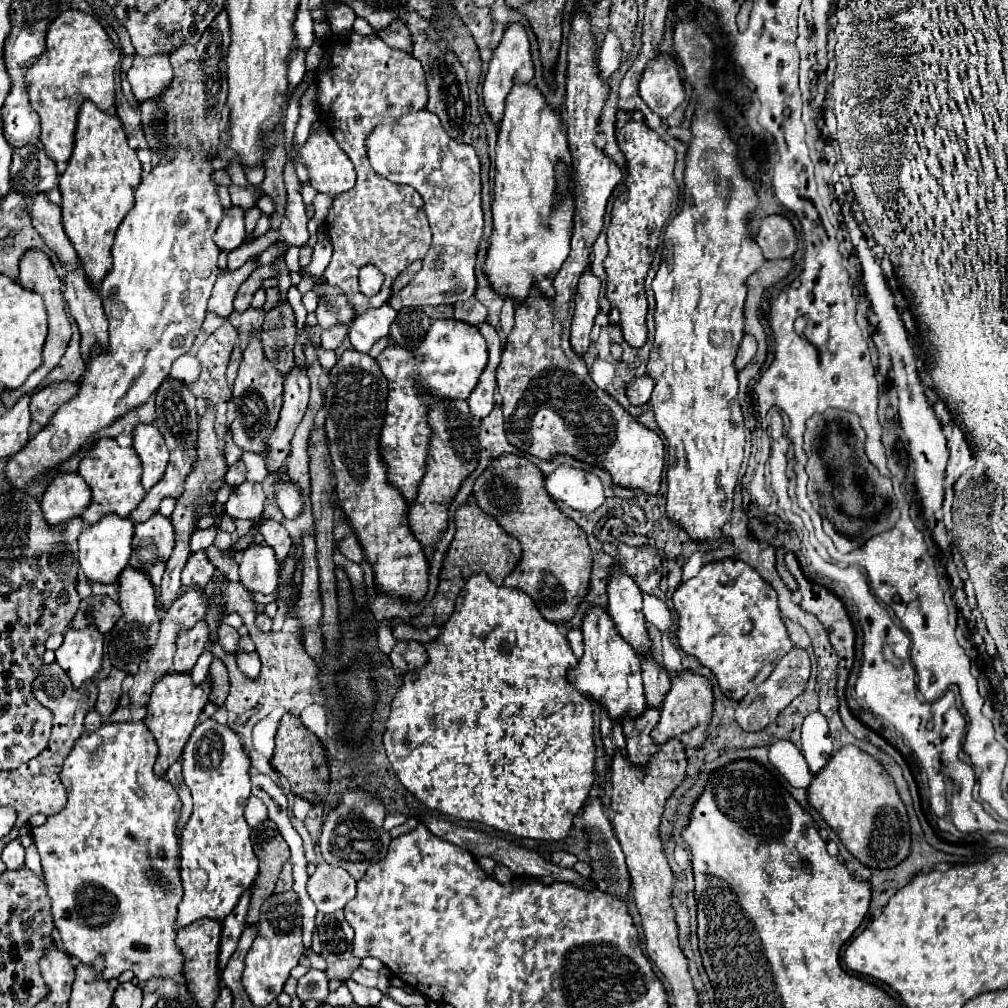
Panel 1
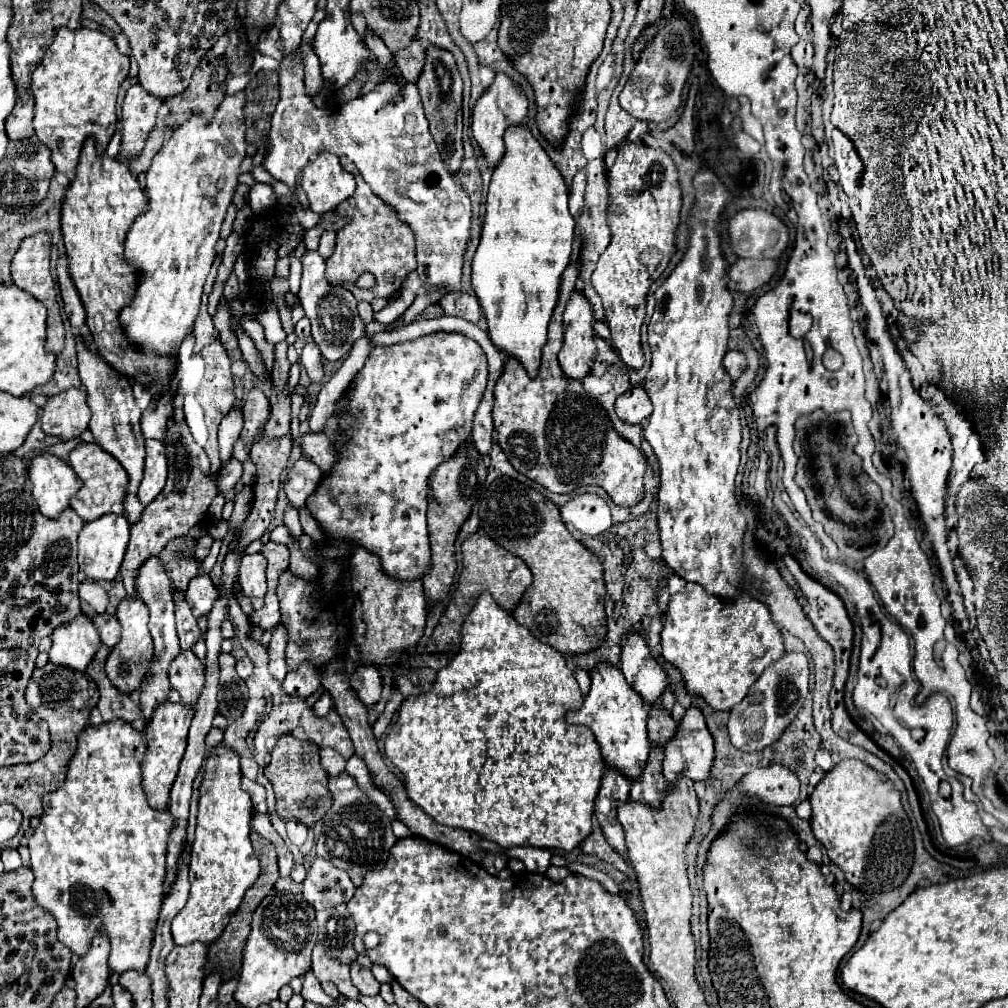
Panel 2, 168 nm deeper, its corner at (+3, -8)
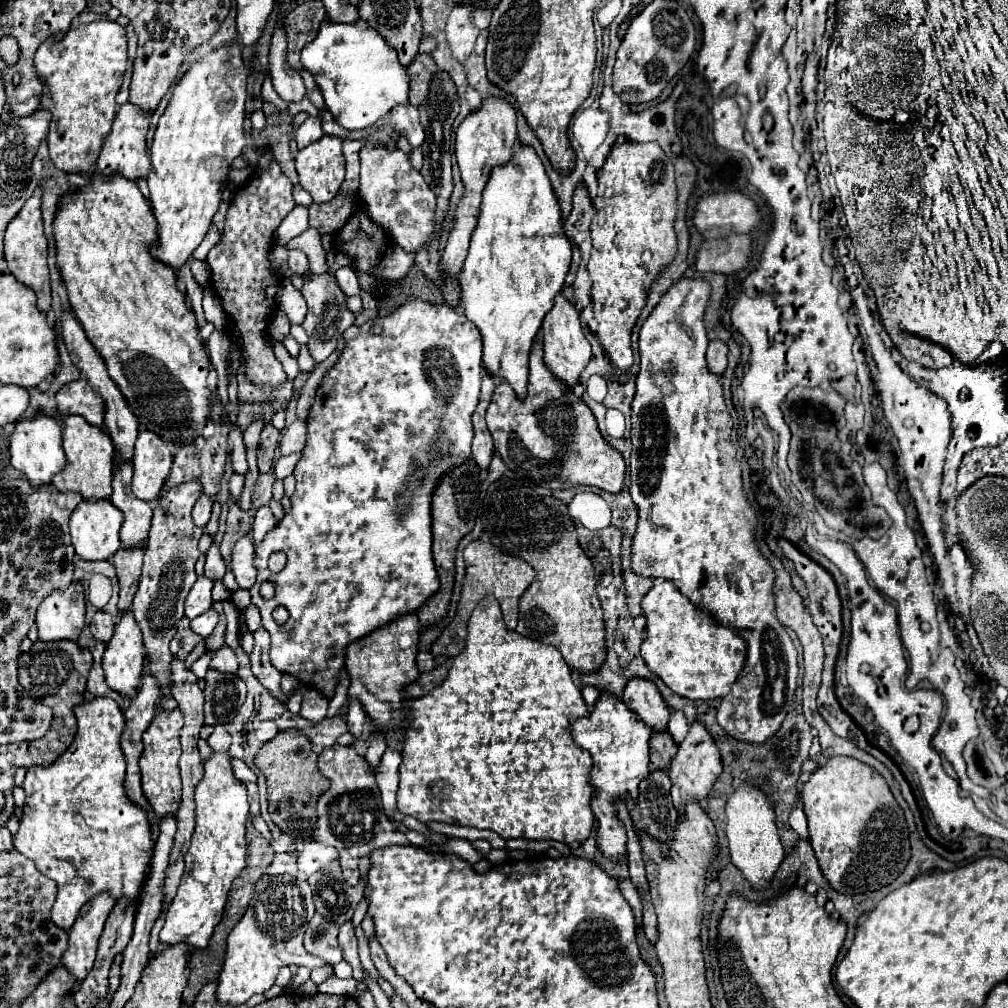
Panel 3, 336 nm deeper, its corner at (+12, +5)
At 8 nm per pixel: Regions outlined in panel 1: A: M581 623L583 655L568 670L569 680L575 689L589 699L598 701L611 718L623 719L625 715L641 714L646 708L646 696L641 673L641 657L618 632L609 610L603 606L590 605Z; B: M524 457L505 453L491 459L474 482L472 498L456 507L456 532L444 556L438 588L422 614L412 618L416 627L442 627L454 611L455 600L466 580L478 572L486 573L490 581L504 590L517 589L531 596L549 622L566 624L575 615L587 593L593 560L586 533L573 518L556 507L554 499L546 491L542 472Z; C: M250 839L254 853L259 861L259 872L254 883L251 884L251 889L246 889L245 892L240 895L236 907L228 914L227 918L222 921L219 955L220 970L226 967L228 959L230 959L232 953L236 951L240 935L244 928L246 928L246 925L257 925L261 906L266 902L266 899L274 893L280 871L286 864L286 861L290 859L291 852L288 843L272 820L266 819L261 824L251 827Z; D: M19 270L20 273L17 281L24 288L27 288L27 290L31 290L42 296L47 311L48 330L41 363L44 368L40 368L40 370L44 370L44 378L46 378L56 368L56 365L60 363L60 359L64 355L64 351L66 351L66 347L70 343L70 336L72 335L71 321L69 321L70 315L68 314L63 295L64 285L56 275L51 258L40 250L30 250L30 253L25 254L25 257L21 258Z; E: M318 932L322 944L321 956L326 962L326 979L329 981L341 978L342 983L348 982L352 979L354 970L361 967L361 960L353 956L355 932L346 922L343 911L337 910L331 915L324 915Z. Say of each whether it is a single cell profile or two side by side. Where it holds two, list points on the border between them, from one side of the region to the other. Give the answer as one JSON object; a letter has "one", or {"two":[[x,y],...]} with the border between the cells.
{"A":"one","B":{"two":[[472,497],[510,536],[517,539],[520,547],[515,566],[502,579],[503,587]]},"C":{"two":[[251,889],[249,906],[245,915],[247,924]]},"D":"one","E":"one"}

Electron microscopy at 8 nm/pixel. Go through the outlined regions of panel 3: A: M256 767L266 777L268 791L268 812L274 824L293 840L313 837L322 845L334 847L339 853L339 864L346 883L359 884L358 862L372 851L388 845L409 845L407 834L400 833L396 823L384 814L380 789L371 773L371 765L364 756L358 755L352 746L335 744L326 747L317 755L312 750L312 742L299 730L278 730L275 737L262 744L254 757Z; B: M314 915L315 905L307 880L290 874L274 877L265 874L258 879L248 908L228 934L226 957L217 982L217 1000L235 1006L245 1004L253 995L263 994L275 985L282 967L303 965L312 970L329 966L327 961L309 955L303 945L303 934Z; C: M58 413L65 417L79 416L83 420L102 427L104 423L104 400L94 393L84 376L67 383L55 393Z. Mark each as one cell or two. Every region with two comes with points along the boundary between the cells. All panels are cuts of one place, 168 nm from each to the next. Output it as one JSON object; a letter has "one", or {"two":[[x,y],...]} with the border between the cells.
{"A":{"two":[[319,755],[317,767],[329,780],[329,784],[316,801],[316,820],[312,836]]},"B":"one","C":"one"}

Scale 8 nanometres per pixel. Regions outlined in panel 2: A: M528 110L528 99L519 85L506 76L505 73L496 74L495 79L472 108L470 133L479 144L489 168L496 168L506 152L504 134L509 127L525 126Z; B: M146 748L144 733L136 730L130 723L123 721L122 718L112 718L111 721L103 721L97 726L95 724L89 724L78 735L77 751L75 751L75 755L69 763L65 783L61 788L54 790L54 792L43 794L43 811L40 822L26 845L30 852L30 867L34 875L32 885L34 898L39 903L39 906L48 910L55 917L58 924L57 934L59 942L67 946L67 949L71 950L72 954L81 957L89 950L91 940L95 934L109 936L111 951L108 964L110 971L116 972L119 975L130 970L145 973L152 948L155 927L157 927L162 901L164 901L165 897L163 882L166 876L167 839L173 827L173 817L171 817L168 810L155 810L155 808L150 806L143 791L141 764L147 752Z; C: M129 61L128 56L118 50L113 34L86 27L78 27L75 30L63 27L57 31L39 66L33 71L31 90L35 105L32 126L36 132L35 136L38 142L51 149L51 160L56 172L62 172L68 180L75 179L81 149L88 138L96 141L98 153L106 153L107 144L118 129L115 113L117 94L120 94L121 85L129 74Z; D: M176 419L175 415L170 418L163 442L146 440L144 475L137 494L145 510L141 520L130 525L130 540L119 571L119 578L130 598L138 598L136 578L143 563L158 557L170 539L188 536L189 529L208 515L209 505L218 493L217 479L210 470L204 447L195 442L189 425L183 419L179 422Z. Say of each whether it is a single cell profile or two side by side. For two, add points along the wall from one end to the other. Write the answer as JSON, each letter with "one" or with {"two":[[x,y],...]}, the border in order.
{"A":"one","B":"one","C":"one","D":{"two":[[164,441],[163,445],[167,461],[165,484],[158,495],[144,507]]}}

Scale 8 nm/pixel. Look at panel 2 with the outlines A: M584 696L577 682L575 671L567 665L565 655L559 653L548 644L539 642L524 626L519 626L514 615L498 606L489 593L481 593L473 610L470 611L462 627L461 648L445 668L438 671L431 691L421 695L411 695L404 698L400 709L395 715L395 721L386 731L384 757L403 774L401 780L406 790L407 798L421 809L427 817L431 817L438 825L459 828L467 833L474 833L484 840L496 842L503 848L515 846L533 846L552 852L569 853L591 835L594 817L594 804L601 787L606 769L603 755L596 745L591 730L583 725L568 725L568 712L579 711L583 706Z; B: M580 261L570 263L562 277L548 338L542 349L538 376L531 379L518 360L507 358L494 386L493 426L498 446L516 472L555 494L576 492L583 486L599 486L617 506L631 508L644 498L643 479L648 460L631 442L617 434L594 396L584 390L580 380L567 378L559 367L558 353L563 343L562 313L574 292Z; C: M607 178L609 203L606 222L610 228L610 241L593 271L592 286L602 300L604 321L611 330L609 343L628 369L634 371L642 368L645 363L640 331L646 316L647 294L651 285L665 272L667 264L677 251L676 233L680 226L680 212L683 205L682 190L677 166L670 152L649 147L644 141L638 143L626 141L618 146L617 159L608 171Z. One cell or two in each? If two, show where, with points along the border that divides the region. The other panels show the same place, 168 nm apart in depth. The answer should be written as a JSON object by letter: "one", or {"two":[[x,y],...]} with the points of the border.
{"A":"one","B":"one","C":"one"}

